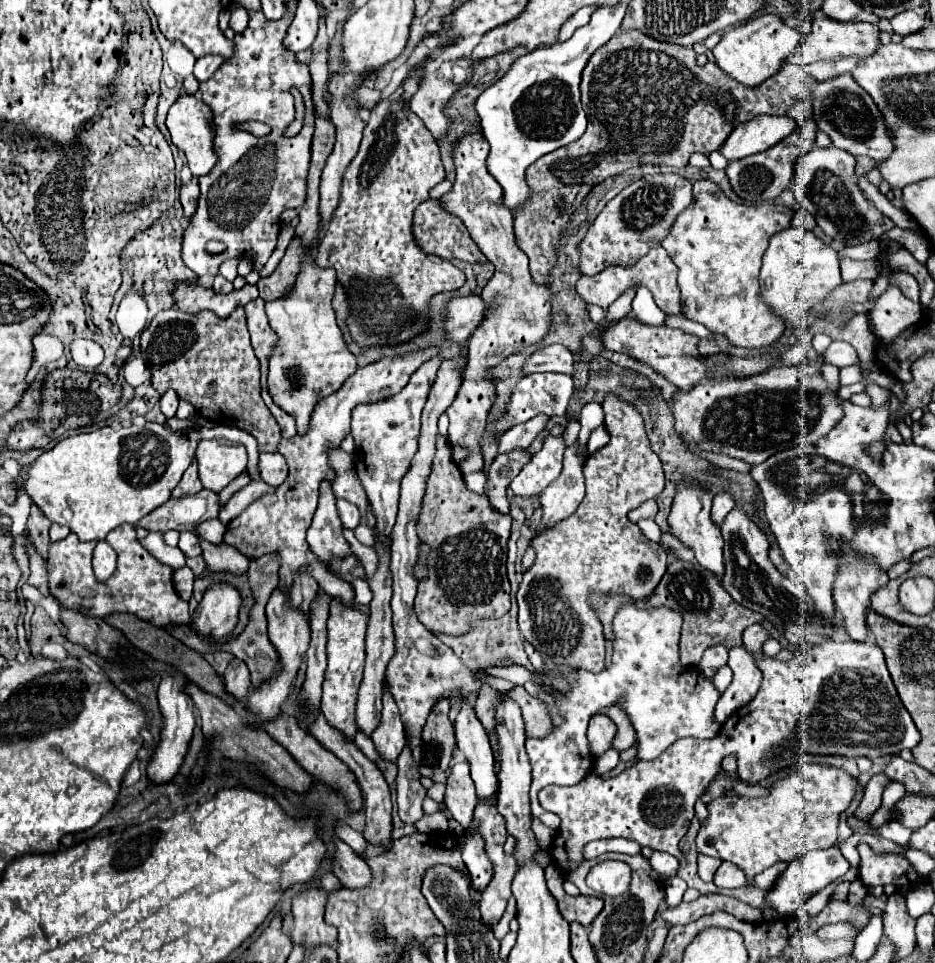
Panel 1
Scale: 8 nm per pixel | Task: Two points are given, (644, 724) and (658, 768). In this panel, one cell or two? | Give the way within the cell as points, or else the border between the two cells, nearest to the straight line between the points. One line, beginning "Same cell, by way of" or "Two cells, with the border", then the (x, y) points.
Two cells, with the border (638, 760), (652, 761), (660, 757), (661, 753), (664, 753), (665, 749), (669, 748), (669, 745), (682, 738), (694, 737), (707, 740)

